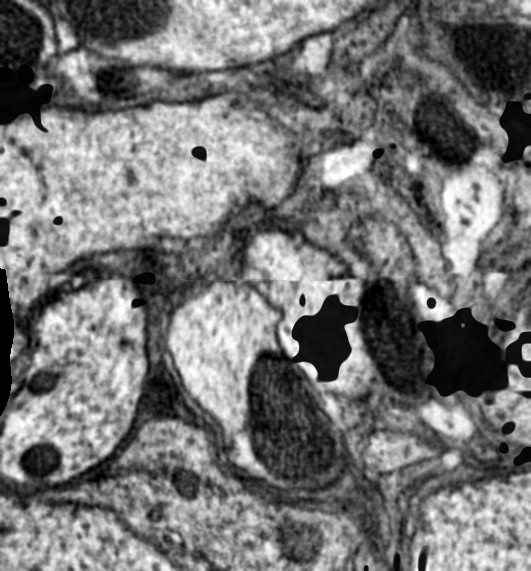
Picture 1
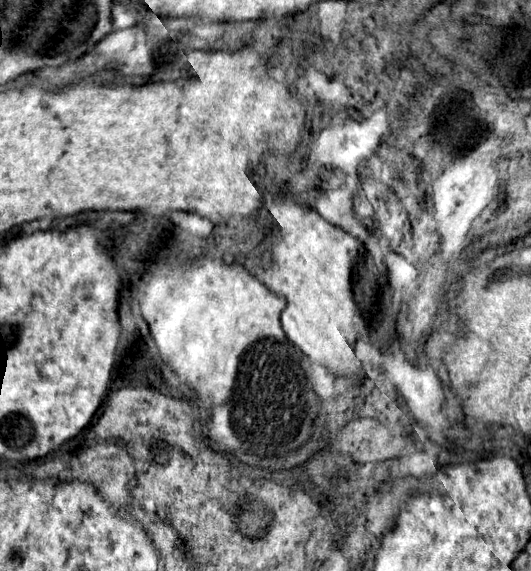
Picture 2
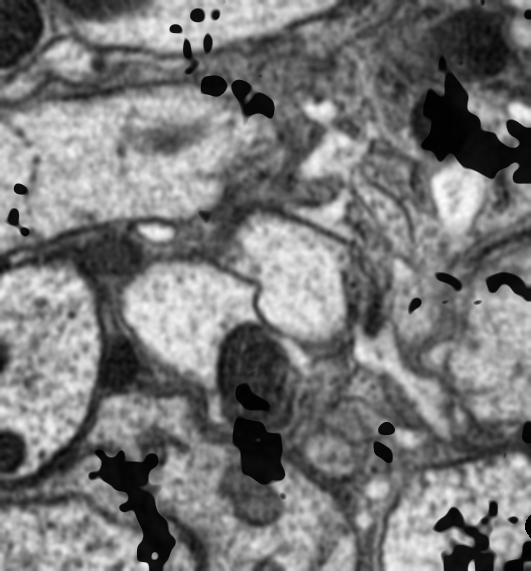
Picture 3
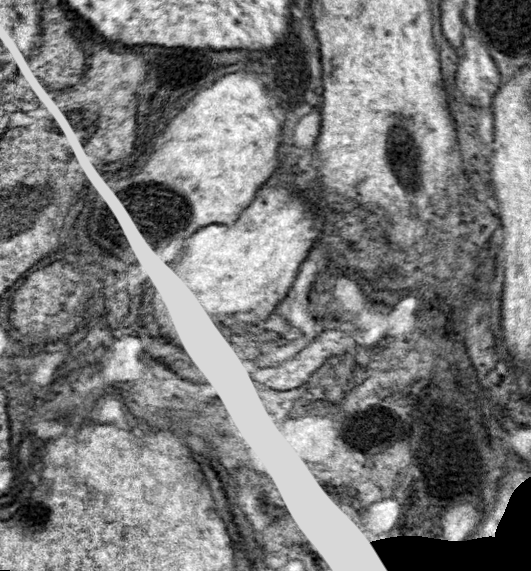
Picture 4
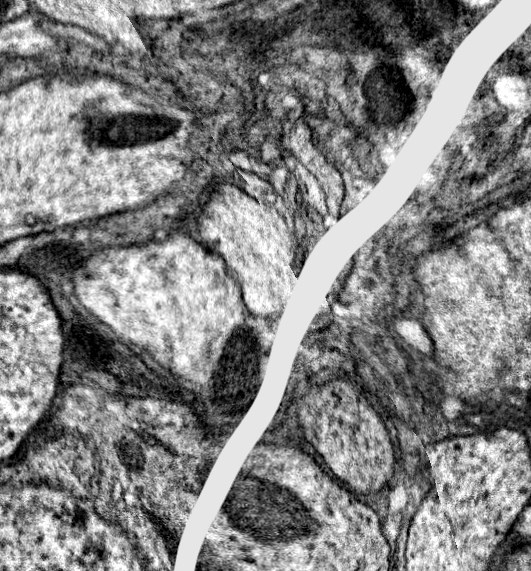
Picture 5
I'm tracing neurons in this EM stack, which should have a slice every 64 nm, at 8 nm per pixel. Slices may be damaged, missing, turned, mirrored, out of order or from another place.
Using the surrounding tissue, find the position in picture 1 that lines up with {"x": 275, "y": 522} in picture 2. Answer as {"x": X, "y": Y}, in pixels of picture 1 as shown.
{"x": 323, "y": 541}

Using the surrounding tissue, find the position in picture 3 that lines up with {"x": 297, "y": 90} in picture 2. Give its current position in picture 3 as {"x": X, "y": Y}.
{"x": 283, "y": 113}

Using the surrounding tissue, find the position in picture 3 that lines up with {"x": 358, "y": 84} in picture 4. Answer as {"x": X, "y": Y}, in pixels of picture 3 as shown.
{"x": 95, "y": 186}

